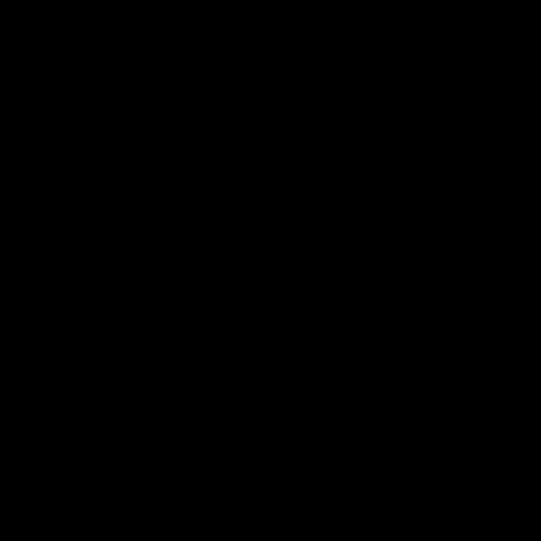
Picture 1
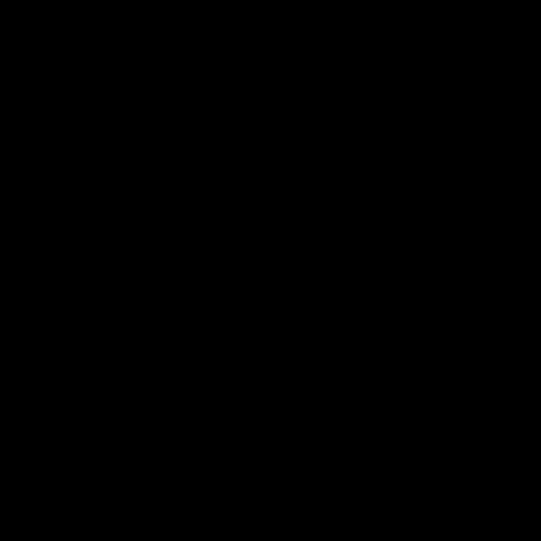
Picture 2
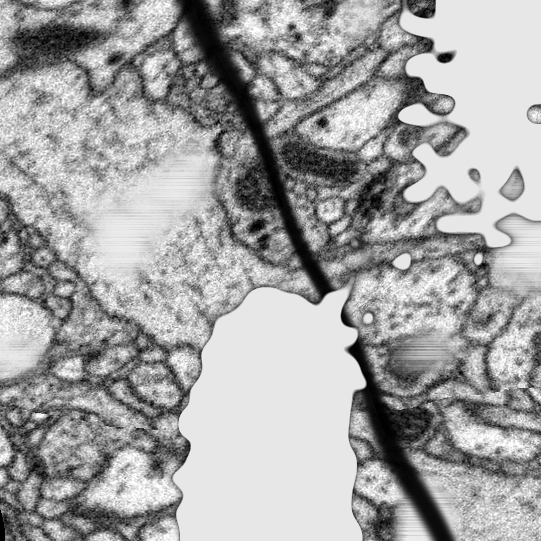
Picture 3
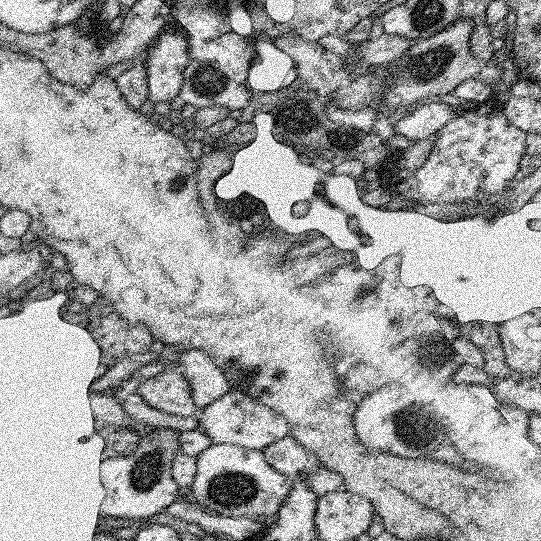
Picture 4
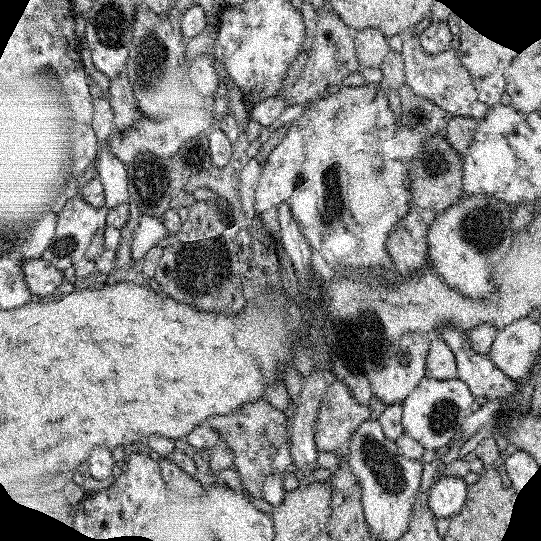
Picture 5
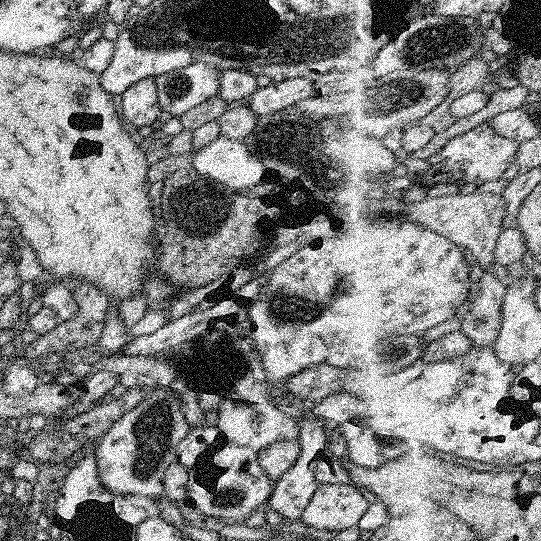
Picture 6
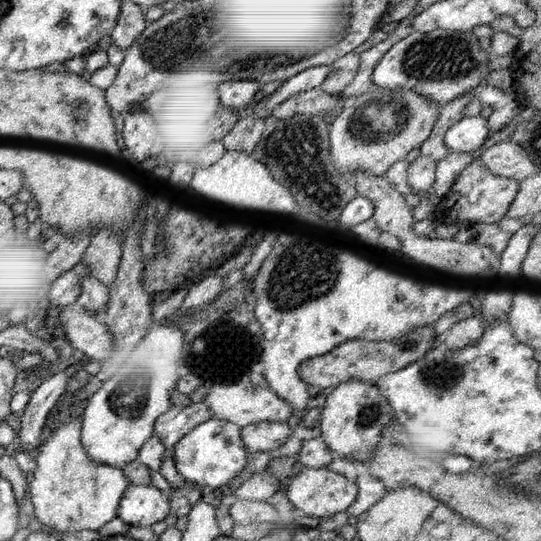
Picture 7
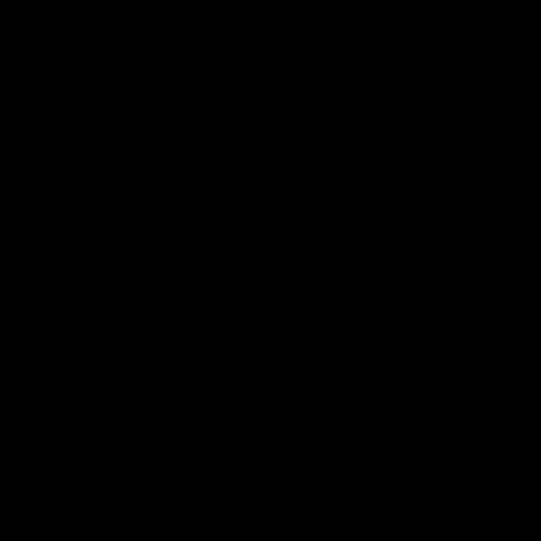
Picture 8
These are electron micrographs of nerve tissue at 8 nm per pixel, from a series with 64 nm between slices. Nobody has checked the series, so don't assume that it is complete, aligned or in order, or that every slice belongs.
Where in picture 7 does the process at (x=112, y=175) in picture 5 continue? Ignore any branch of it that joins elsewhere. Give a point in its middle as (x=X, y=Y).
(x=311, y=79)

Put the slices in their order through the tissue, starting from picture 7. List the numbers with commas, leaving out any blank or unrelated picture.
7, 6, 5, 4, 3

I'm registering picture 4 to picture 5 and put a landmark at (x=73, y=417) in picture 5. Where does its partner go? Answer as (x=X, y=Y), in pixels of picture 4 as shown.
(x=39, y=182)

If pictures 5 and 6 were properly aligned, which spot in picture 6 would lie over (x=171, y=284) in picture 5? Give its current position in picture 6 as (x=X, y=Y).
(x=175, y=190)

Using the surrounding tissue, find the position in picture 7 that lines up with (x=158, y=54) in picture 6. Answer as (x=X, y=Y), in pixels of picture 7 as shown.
(x=168, y=74)

